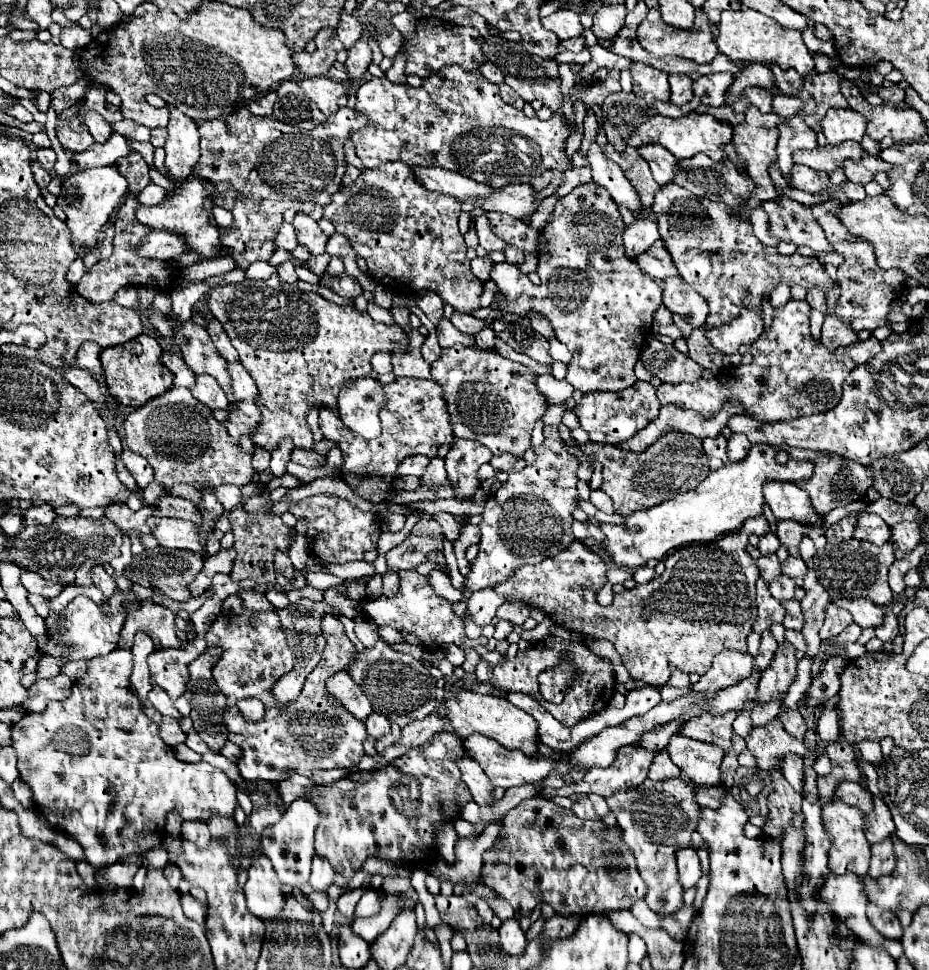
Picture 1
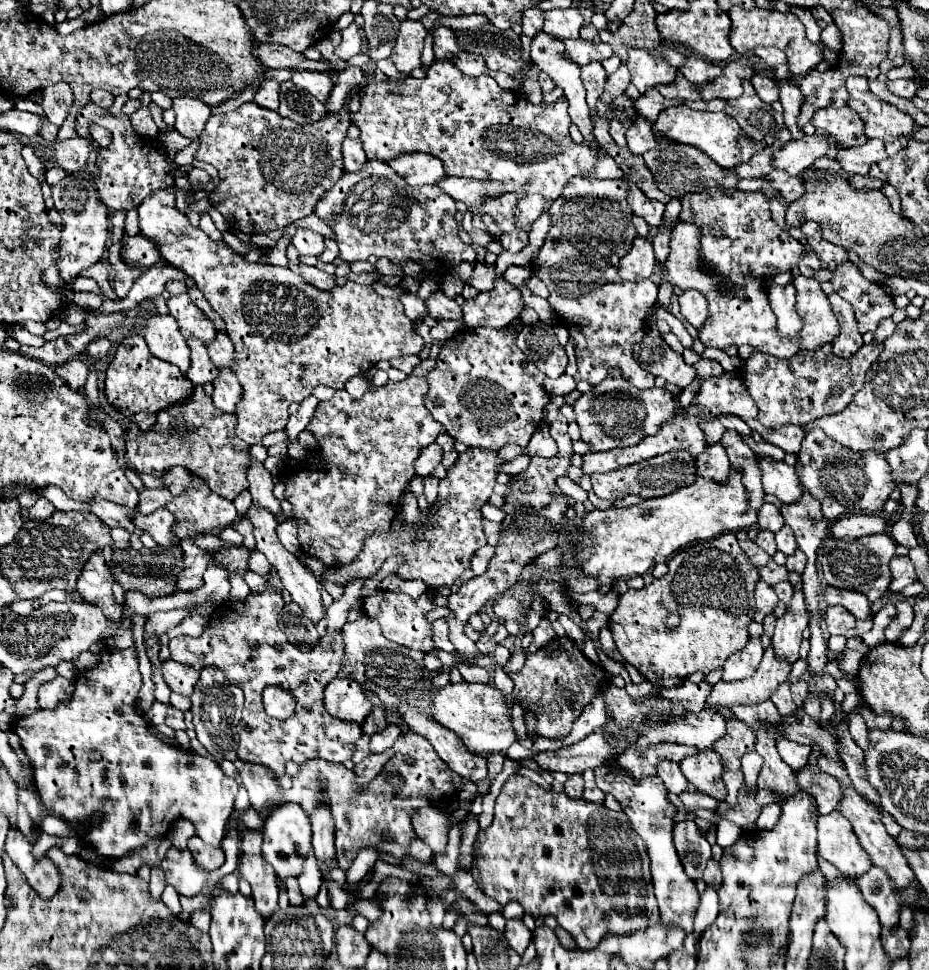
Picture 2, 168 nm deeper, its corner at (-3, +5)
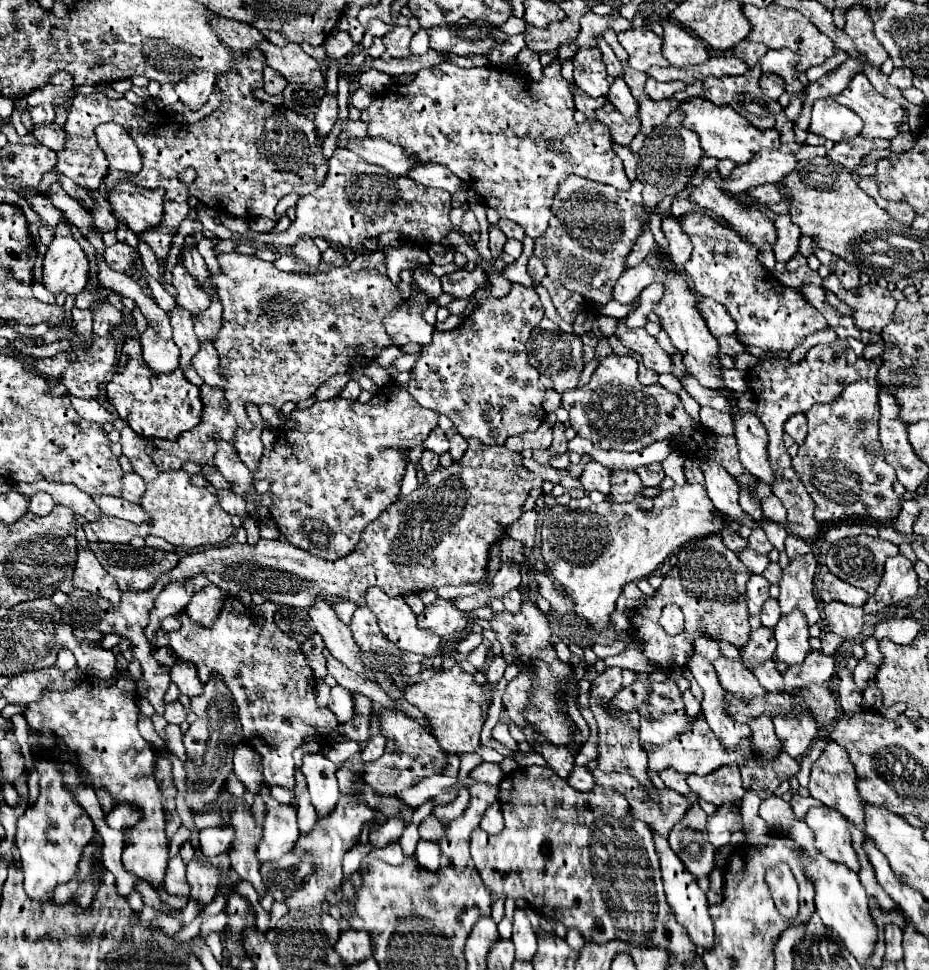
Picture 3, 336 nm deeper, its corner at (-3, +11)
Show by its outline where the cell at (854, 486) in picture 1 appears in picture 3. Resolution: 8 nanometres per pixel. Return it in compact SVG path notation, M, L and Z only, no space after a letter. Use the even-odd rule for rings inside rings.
M875 378L851 382L835 402L817 404L805 416L809 422L809 432L805 442L799 446L797 456L793 458L793 468L799 474L803 486L815 500L815 520L817 522L831 522L831 520L845 520L845 518L869 518L875 522L893 520L901 512L899 496L893 492L895 472L883 458L883 448L877 436L877 394L879 386ZM857 418L865 418L865 428L859 430L855 426Z

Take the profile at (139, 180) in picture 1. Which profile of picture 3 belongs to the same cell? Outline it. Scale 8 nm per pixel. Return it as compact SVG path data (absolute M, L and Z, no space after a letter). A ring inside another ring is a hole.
M259 48L241 52L233 68L216 79L215 85L222 91L219 108L205 120L189 126L163 122L161 114L153 114L147 108L137 108L125 98L111 100L101 92L89 96L77 94L71 100L71 112L63 126L69 140L64 150L57 153L56 168L79 186L91 190L97 190L101 180L107 190L111 190L117 182L131 182L143 188L165 188L165 224L153 232L141 234L157 258L165 258L169 254L171 236L189 213L190 196L199 198L213 210L227 212L237 218L247 220L265 216L277 223L277 202L291 192L309 194L317 190L327 176L329 164L323 156L323 144L315 132L313 120L293 114L283 106L261 102L251 94L253 88L263 88L263 68L265 56ZM103 122L117 122L133 136L143 158L143 168L137 174L107 172L109 166L105 154L97 146L95 134L79 132L93 130ZM75 135L77 140L73 140ZM189 166L197 172L197 178L191 184L179 180L179 174Z

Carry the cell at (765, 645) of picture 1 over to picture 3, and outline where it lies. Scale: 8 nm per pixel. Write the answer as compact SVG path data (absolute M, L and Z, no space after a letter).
M769 598L769 600L765 602L765 606L763 606L763 612L761 612L761 622L763 622L763 626L765 626L765 628L773 630L773 628L775 628L775 624L779 622L779 618L781 618L779 604L777 604L777 600Z

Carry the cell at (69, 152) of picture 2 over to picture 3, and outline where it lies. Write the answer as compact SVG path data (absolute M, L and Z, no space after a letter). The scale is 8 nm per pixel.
M55 122L53 124L43 124L43 128L33 128L33 134L43 146L47 146L55 152L61 152L65 148L67 134L65 134L63 126L59 126Z

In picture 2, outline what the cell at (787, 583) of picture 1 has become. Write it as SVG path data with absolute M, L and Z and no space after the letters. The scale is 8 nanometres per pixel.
M769 560L765 566L759 568L759 576L761 576L761 580L765 580L769 586L773 586L773 584L777 584L777 582L781 582L781 580L787 580L787 570L785 570L785 566L779 566L779 564L775 564L773 560Z

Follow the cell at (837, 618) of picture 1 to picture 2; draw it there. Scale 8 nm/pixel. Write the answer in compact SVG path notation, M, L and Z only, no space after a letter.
M829 606L825 612L825 624L829 634L841 634L845 638L861 638L855 630L855 618L841 606Z

